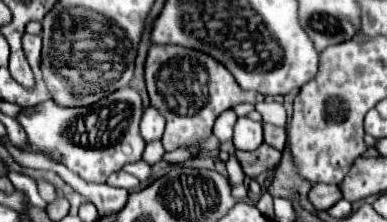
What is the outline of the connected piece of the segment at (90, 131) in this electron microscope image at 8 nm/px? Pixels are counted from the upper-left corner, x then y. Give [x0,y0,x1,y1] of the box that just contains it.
[16,86,146,182]

